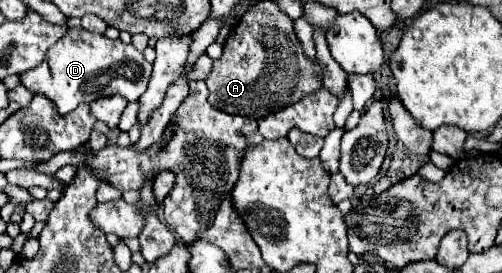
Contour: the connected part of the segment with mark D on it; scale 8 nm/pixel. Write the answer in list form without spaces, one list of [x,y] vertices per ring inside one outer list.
[[[70,27],[66,35],[48,49],[48,55],[36,69],[20,75],[20,83],[34,95],[38,93],[48,97],[58,107],[60,115],[66,115],[80,103],[92,103],[110,95],[122,95],[128,101],[138,101],[148,87],[150,75],[152,65],[138,49],[134,49],[134,45],[126,45],[120,39],[112,41],[82,27]]]

